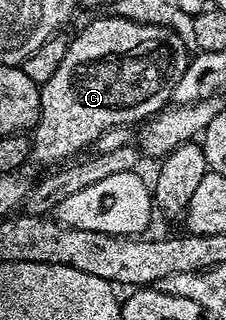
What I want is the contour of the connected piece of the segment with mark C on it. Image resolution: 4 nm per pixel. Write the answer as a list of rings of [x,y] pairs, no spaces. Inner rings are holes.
[[[111,17],[112,19],[96,19],[93,23],[88,23],[74,38],[69,42],[66,49],[66,57],[62,57],[62,65],[58,65],[54,77],[50,77],[50,81],[46,81],[40,87],[40,117],[35,124],[34,132],[30,139],[30,159],[34,163],[56,163],[52,165],[60,165],[65,161],[71,160],[73,157],[79,156],[79,151],[83,147],[91,148],[95,144],[96,139],[102,133],[109,131],[111,127],[123,127],[125,125],[139,124],[141,121],[147,121],[160,114],[173,102],[172,94],[175,86],[178,85],[179,79],[182,77],[188,62],[190,60],[190,52],[188,53],[185,40],[176,35],[168,27],[159,27],[153,23],[135,23],[133,19],[125,19],[123,17]]]

